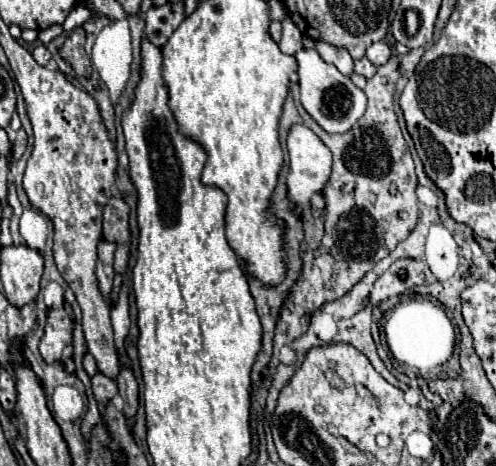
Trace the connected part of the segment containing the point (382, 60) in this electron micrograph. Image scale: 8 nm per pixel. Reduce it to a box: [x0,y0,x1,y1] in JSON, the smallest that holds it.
[366,40,392,66]

